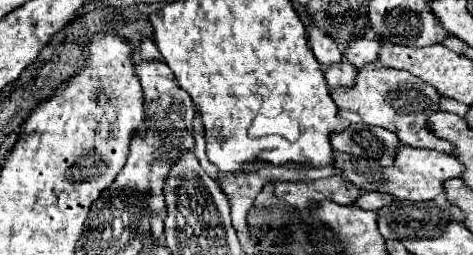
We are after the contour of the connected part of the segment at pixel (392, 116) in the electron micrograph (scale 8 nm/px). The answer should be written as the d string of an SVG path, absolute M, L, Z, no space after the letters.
M377 64L363 66L357 74L355 86L349 90L345 90L345 88L333 90L331 98L339 110L357 112L365 124L391 130L407 146L431 148L431 150L445 152L445 154L453 154L453 150L455 150L455 146L451 142L435 136L429 130L429 116L441 110L439 100L443 96L431 84L423 82L421 78L417 78L405 70L395 70L395 68L387 68L387 66L377 66Z

